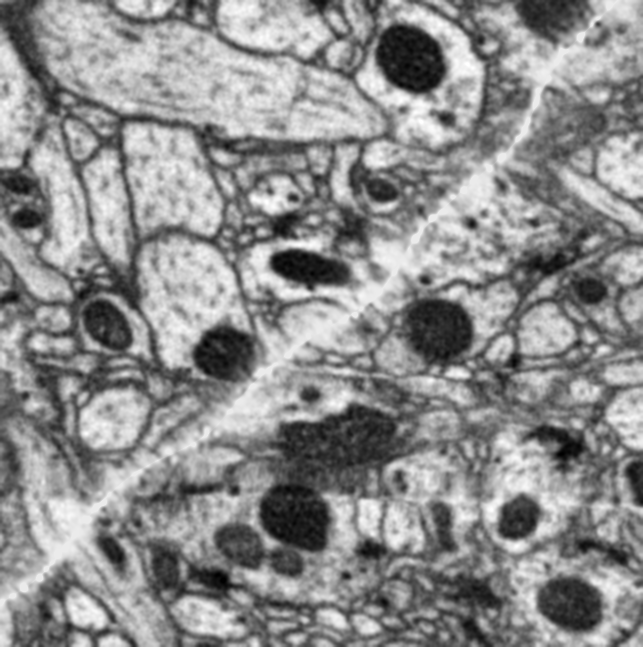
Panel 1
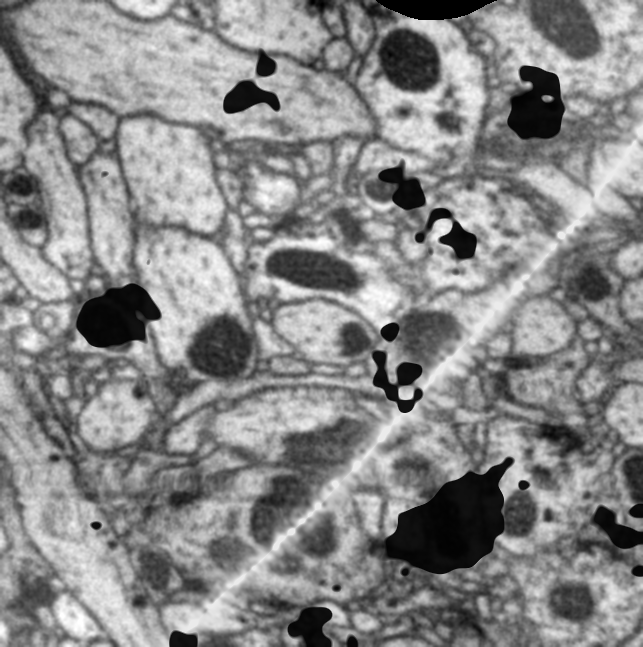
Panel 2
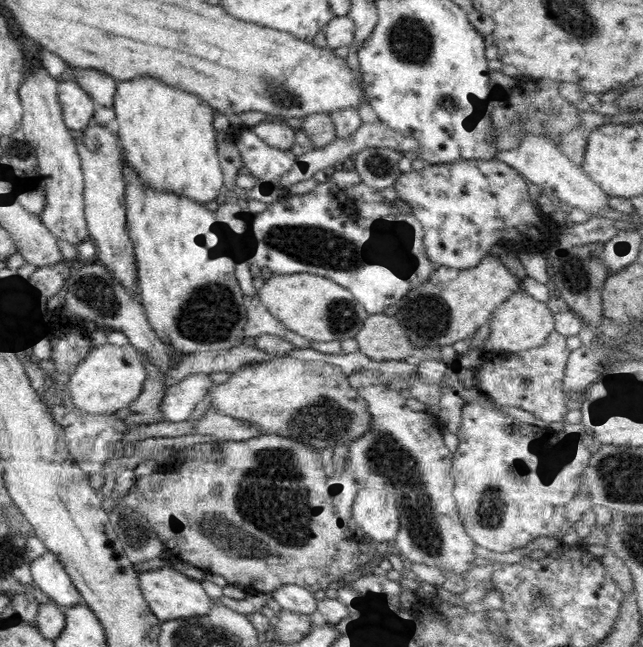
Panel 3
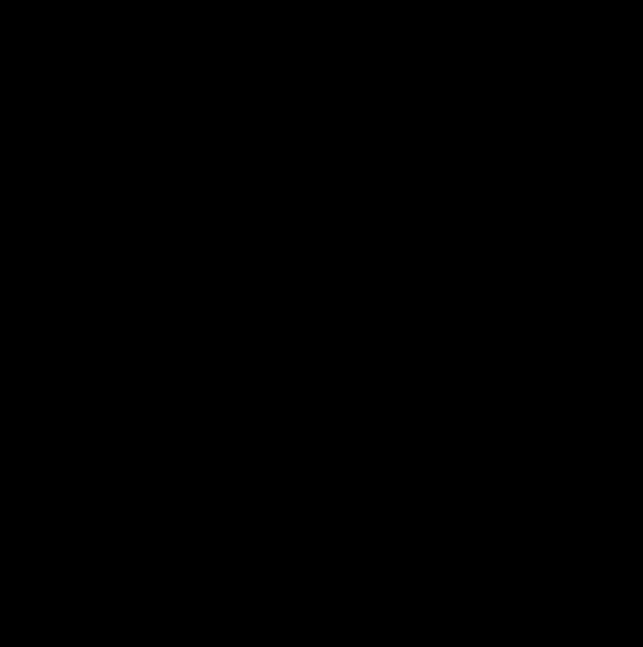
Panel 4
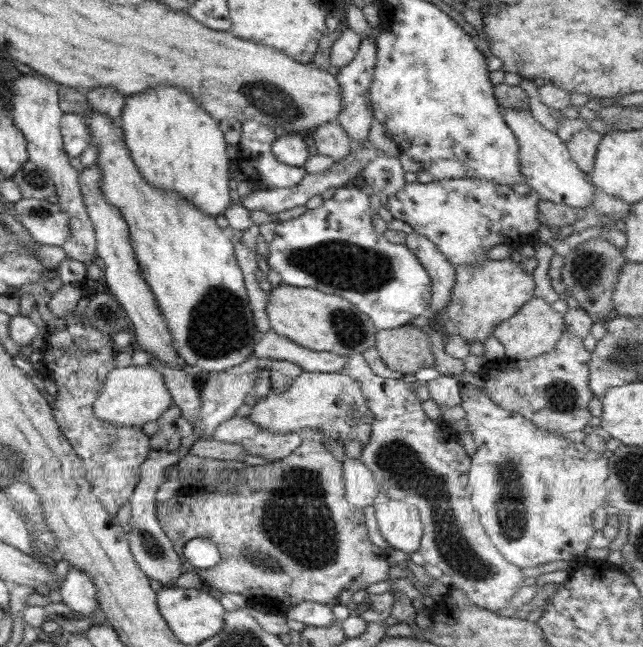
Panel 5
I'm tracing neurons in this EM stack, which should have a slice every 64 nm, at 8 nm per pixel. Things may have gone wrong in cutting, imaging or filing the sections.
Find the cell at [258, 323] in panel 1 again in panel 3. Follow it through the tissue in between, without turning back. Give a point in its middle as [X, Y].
[258, 322]

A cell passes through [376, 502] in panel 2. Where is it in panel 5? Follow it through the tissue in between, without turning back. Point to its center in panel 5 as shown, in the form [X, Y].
[361, 489]

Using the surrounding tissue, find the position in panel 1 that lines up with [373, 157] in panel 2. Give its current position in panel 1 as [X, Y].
[374, 155]

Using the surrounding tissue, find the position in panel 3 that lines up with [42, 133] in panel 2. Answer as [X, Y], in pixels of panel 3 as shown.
[41, 98]

